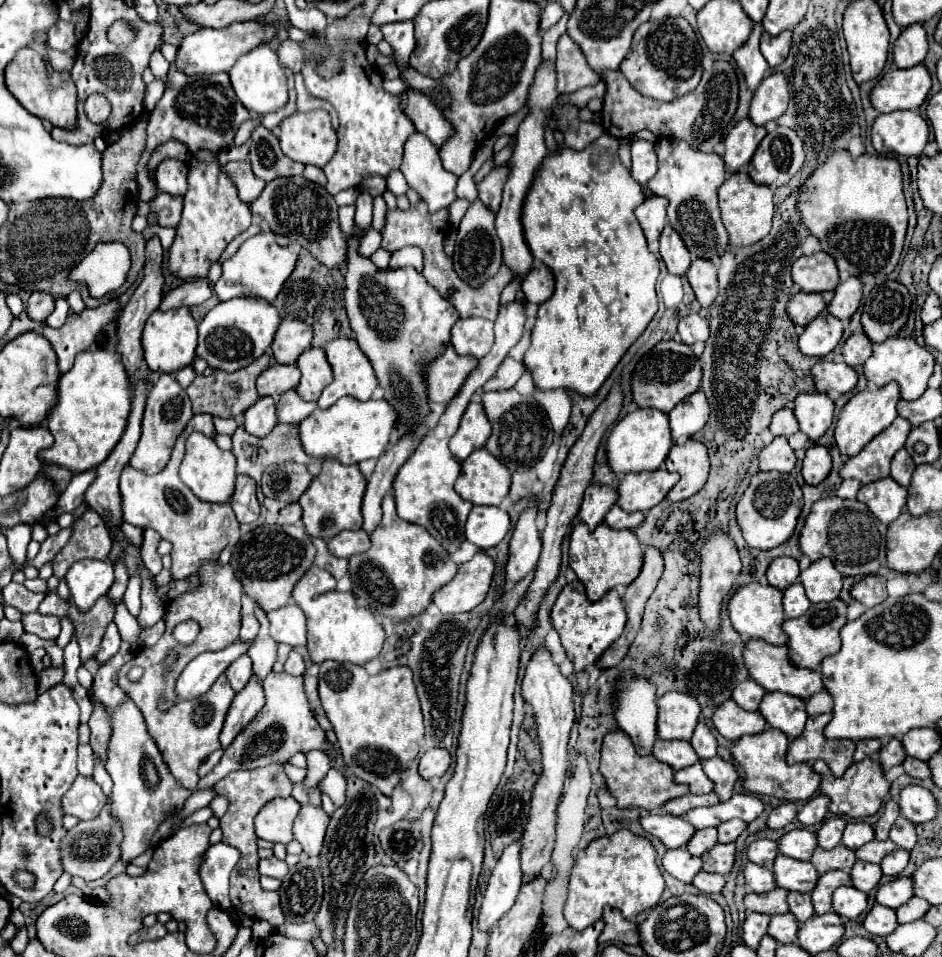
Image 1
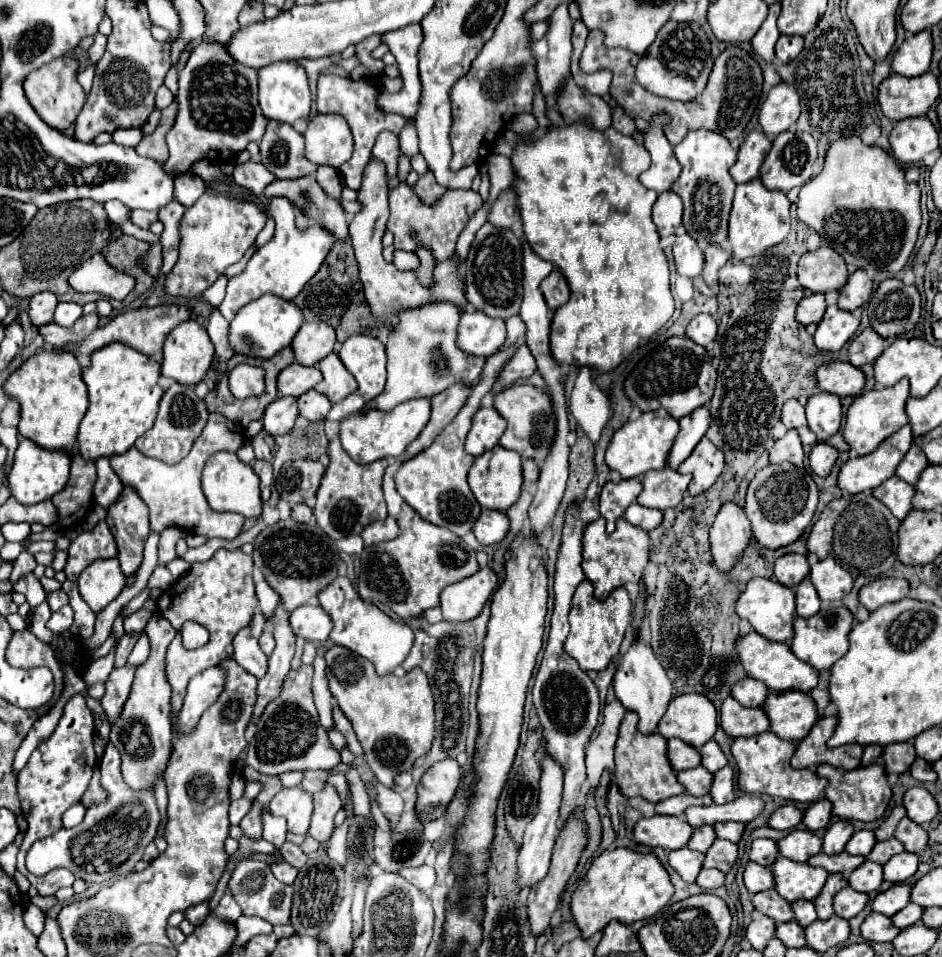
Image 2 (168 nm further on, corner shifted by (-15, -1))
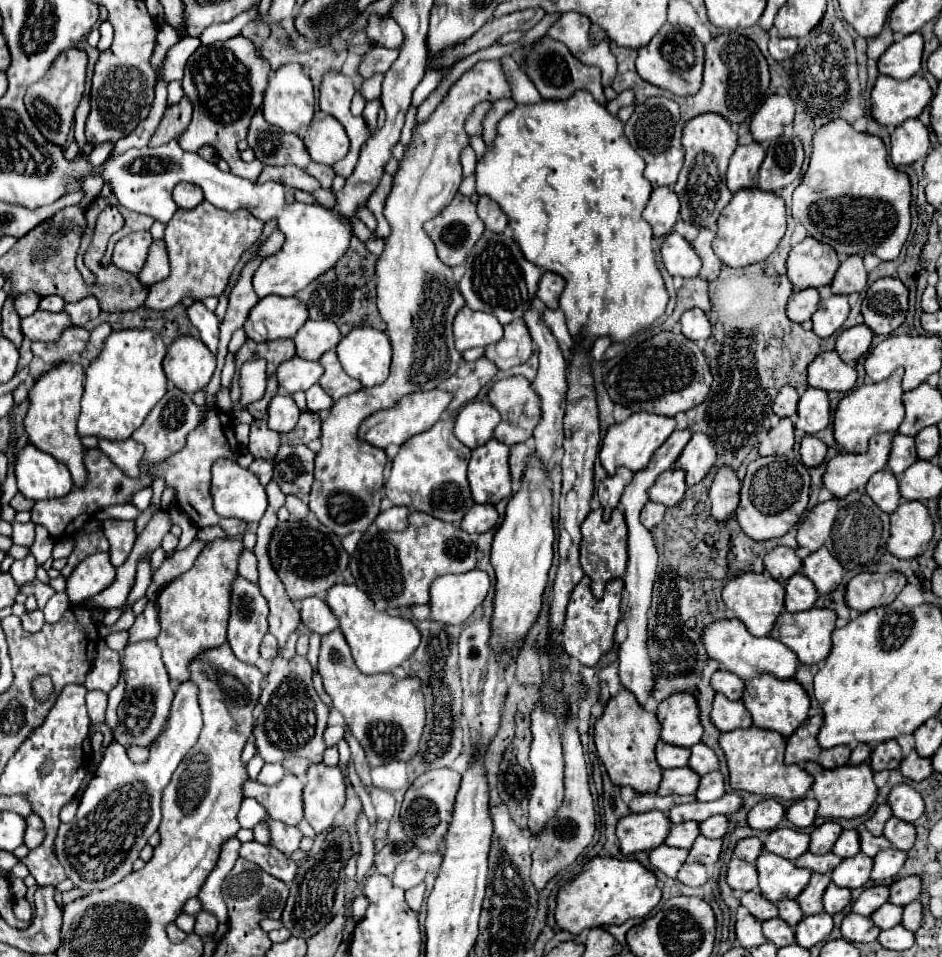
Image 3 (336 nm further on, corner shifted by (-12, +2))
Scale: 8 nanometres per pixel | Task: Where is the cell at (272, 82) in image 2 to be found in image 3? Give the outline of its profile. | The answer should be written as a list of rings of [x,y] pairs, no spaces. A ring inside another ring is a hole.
[[[288,63],[278,67],[272,77],[268,79],[268,85],[264,89],[264,101],[262,101],[262,113],[264,119],[276,127],[280,127],[286,133],[298,133],[302,125],[308,125],[314,115],[314,87],[310,77],[304,73],[304,69],[298,63]]]

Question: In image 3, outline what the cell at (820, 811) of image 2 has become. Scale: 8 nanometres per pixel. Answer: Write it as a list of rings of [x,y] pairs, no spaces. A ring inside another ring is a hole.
[[[804,797],[804,799],[794,801],[786,809],[786,819],[796,827],[810,827],[814,823],[814,819],[816,819],[816,811],[818,811],[816,799]]]

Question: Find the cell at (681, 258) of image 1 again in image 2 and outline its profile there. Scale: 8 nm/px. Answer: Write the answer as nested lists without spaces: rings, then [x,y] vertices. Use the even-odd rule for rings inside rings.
[[[687,232],[677,234],[677,240],[673,244],[673,262],[677,274],[685,278],[695,278],[703,270],[703,252]]]

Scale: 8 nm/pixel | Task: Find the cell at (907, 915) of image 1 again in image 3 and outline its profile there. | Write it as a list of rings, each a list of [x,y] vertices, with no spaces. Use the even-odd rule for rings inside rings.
[[[884,903],[884,905],[872,915],[872,921],[874,921],[880,929],[890,929],[890,927],[900,925],[900,913],[904,913],[904,907],[892,905],[892,903]]]

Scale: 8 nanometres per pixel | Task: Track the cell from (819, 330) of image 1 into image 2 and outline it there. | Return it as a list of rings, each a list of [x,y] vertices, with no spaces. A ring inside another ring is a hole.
[[[829,306],[823,320],[817,326],[815,346],[819,350],[837,352],[847,340],[855,336],[857,326],[859,326],[859,320],[851,312],[841,310],[839,306]]]

